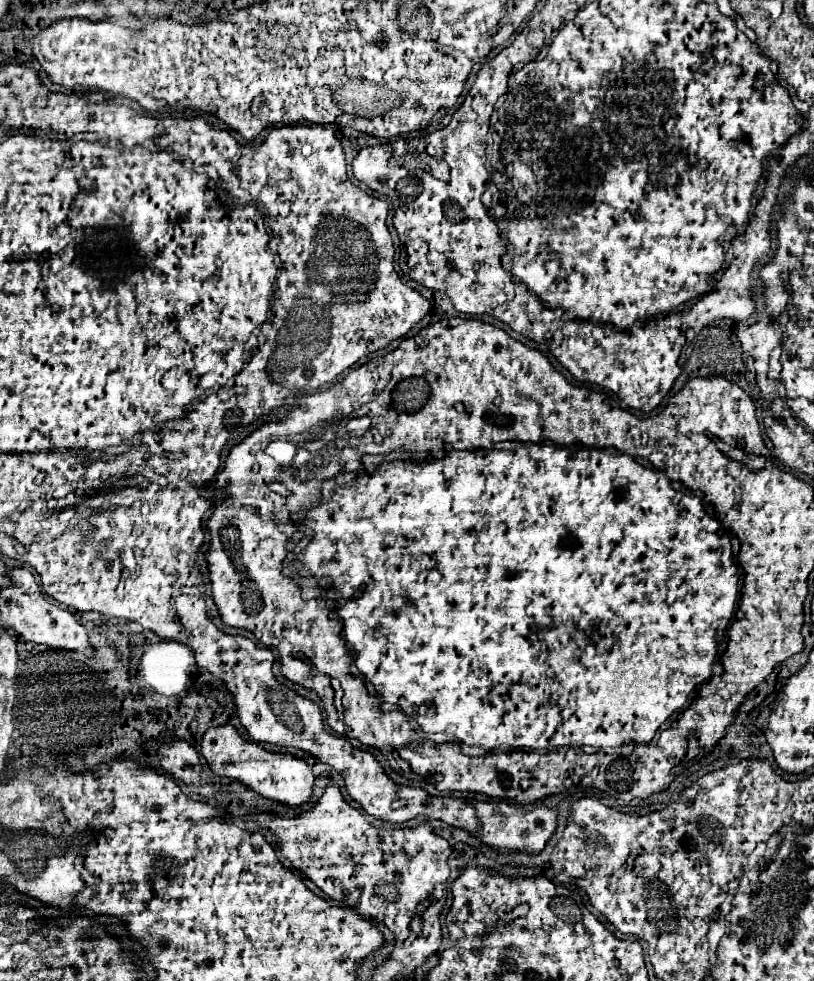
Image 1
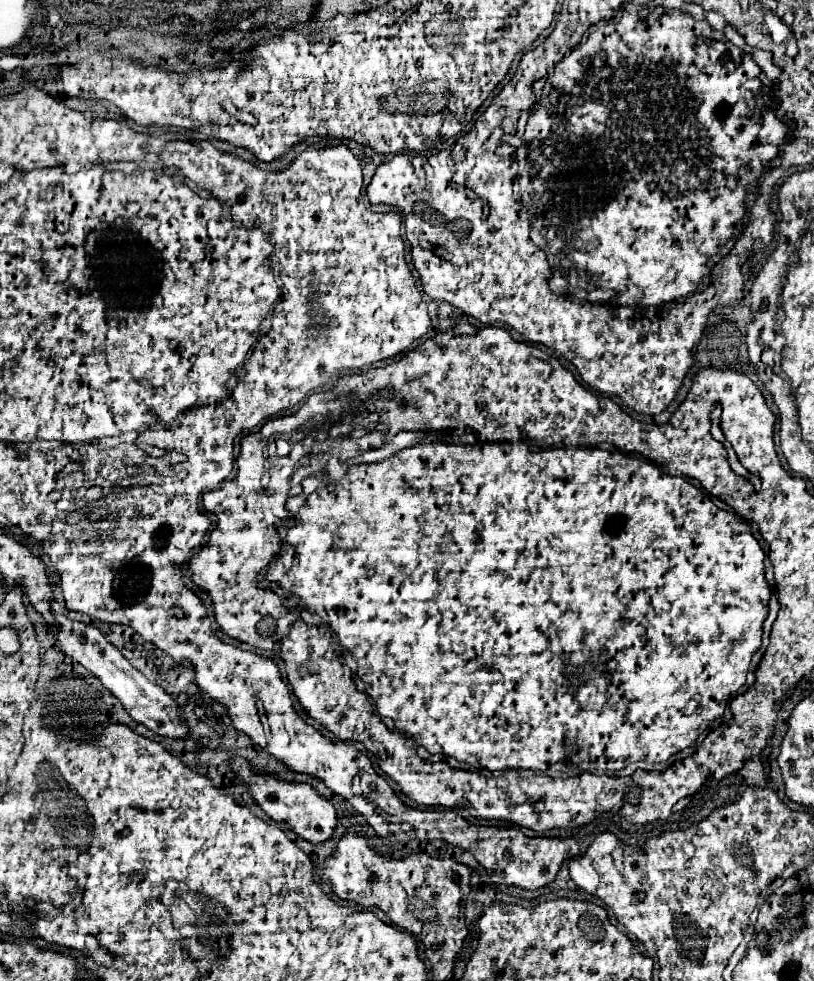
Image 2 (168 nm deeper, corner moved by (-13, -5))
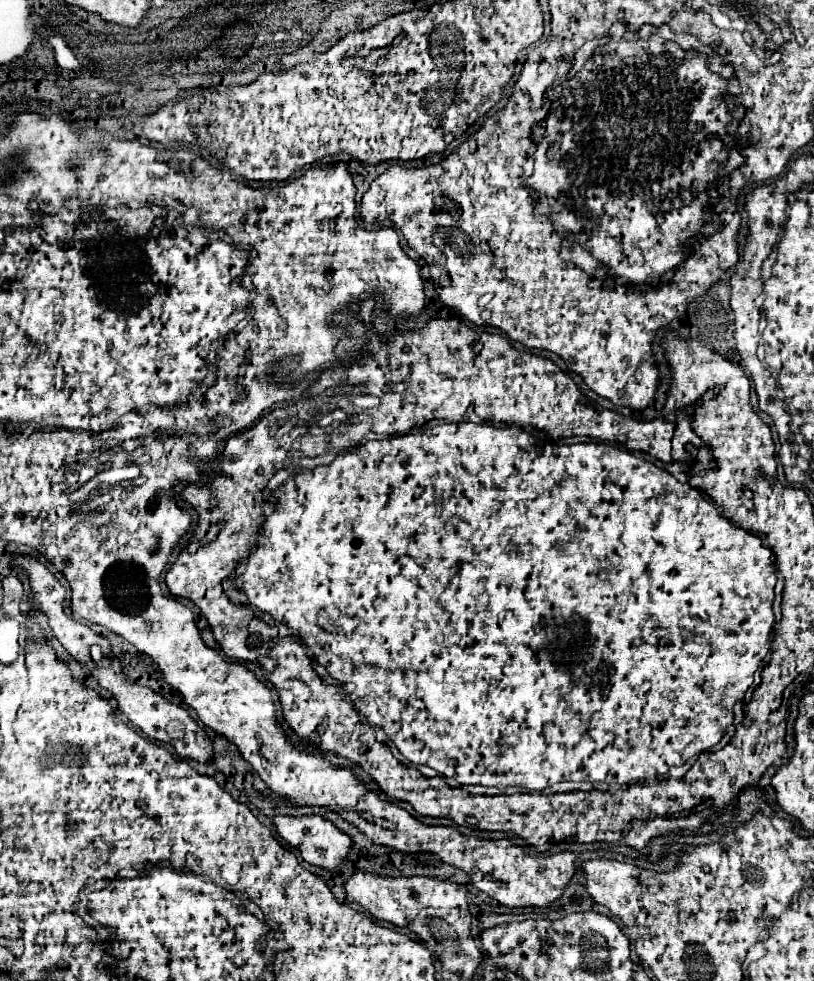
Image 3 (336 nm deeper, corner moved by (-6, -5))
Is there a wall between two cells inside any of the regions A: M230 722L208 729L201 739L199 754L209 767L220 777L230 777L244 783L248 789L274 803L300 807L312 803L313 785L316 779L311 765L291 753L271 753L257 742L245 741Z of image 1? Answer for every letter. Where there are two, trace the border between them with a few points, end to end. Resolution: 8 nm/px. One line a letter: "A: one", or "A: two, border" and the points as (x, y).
A: one

